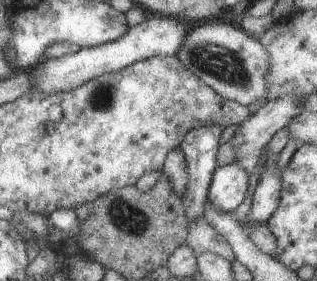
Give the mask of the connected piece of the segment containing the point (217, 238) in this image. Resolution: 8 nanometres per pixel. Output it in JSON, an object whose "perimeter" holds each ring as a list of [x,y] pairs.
{"perimeter":[[[205,215],[201,216],[199,220],[190,221],[188,244],[196,250],[198,255],[214,252],[233,263],[238,259],[233,245]]]}

